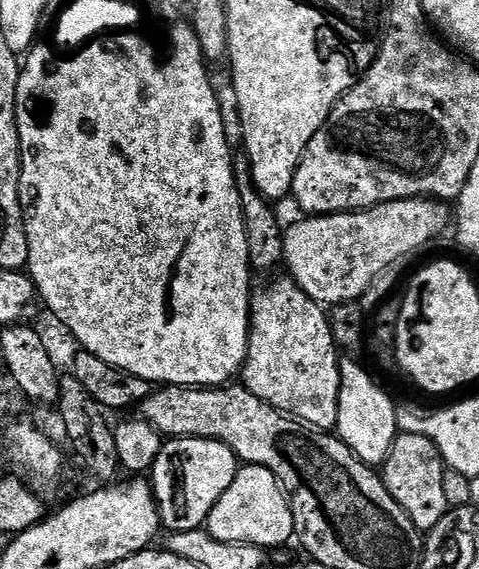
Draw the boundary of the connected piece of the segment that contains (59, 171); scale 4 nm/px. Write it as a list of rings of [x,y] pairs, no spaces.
[[[177,30],[177,50],[173,50],[173,62],[159,64],[153,62],[153,54],[145,42],[137,42],[137,38],[116,39],[109,50],[103,52],[83,52],[78,62],[64,62],[60,64],[61,55],[50,49],[48,45],[34,45],[26,51],[22,57],[21,75],[19,85],[16,88],[17,116],[16,126],[21,141],[21,175],[19,176],[19,196],[21,197],[21,213],[25,220],[25,235],[29,245],[29,260],[27,273],[32,278],[37,293],[43,301],[43,306],[50,310],[71,333],[77,337],[77,346],[80,349],[99,356],[99,360],[107,360],[115,368],[123,368],[123,372],[131,372],[135,376],[143,376],[143,380],[160,384],[161,386],[204,386],[206,388],[220,388],[232,383],[240,375],[245,359],[249,357],[249,304],[251,301],[251,289],[249,290],[249,274],[251,267],[248,256],[247,232],[244,228],[244,214],[241,211],[240,196],[236,188],[236,177],[233,175],[234,151],[227,144],[227,136],[224,135],[223,119],[219,114],[219,103],[209,83],[210,67],[204,52],[201,51],[199,36],[194,30]]]

